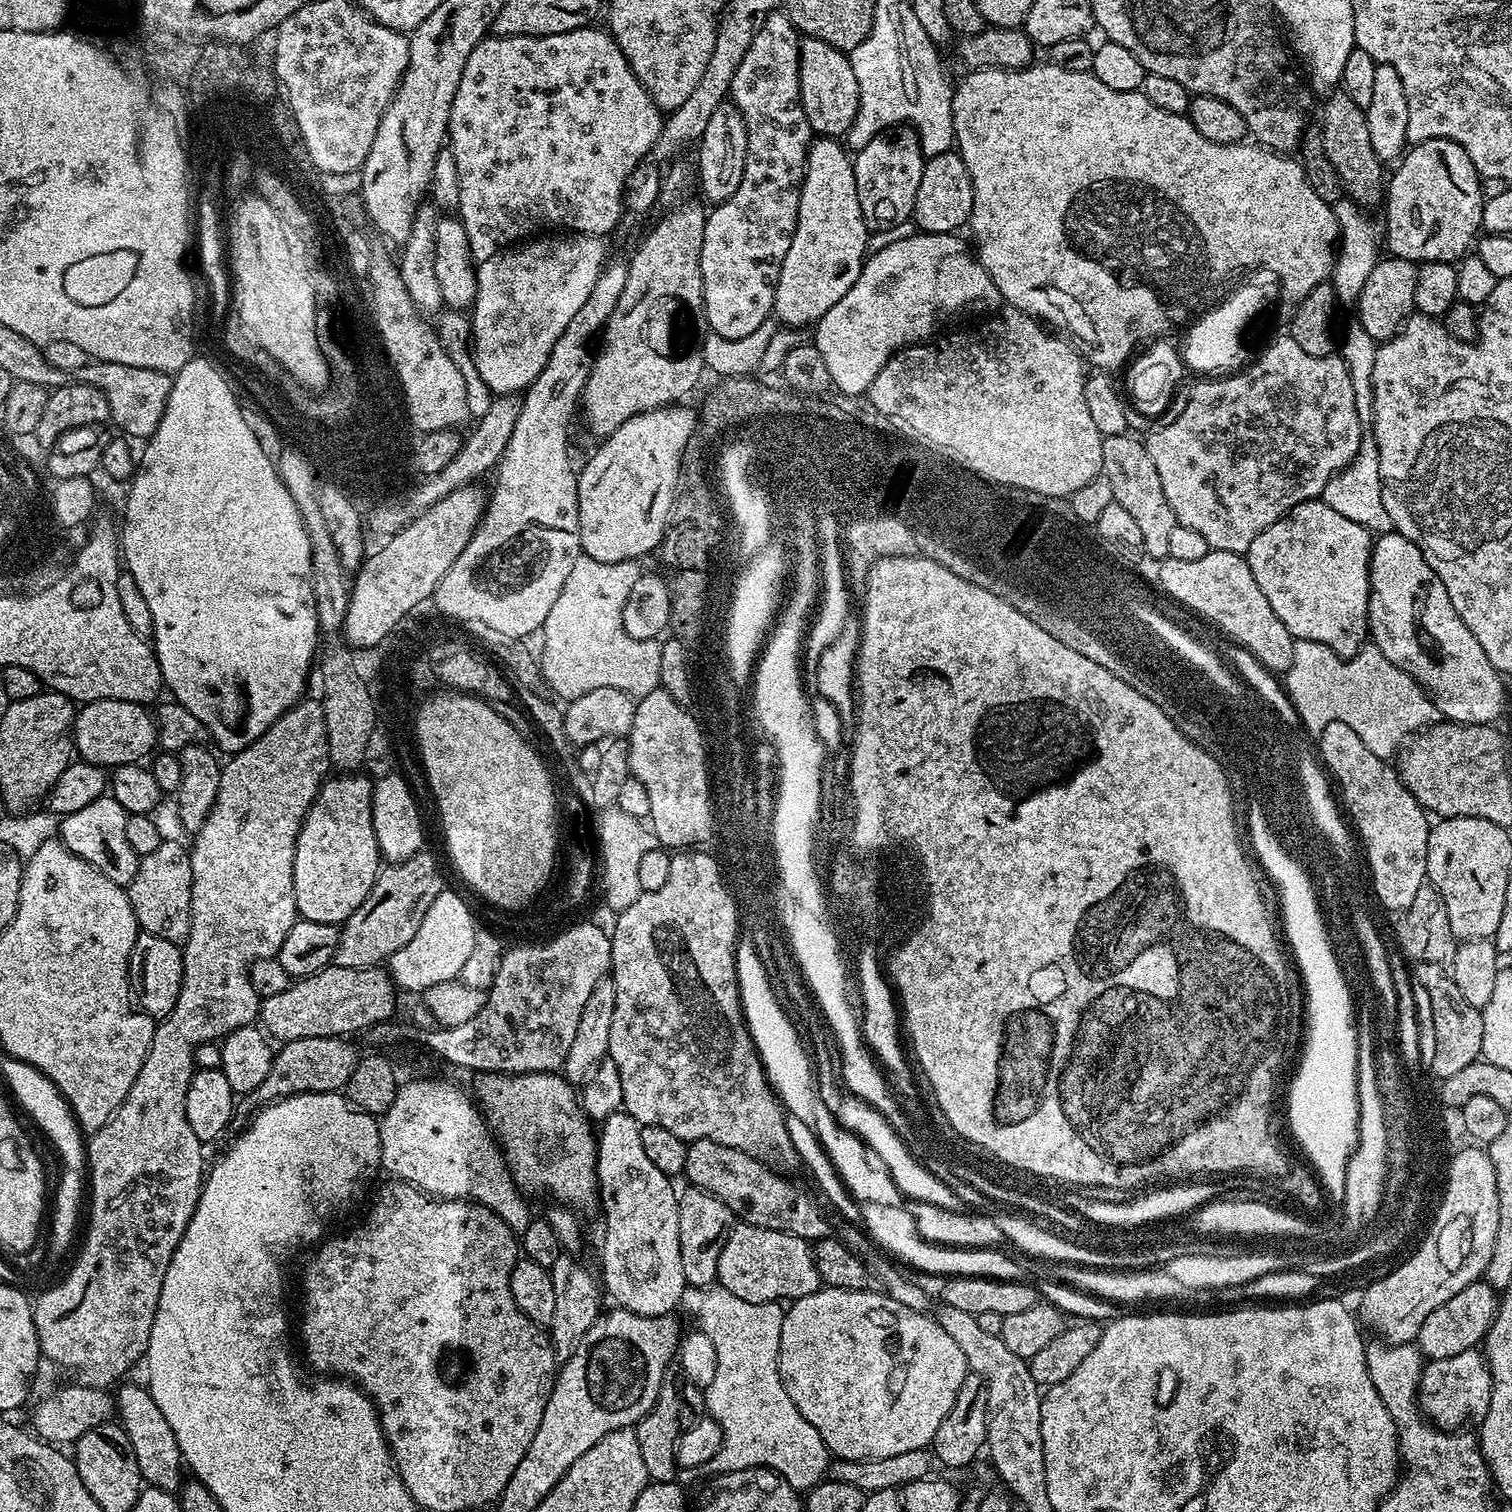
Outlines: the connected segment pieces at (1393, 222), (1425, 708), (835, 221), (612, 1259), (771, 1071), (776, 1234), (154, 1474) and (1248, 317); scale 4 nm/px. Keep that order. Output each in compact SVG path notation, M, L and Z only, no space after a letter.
M1434 138L1411 145L1395 168L1396 173L1393 176L1391 173L1386 184L1387 251L1420 264L1459 261L1481 235L1480 223L1486 199L1485 185L1474 162L1470 162L1470 154L1466 154L1458 142Z
M1296 640L1294 658L1282 684L1309 733L1318 734L1323 728L1330 726L1330 722L1346 722L1346 726L1350 726L1350 730L1354 730L1354 734L1358 734L1358 738L1366 742L1369 750L1385 758L1395 757L1409 737L1427 729L1438 720L1438 713L1428 699L1427 692L1414 678L1410 678L1410 674L1394 666L1394 662L1390 662L1390 658L1386 658L1375 646L1365 646L1356 655L1345 658L1335 656L1324 644Z
M816 138L808 147L808 161L804 167L804 181L800 187L798 202L798 222L790 250L782 258L782 270L774 290L772 311L781 325L793 330L804 330L804 327L815 325L854 282L858 282L860 271L870 248L870 233L862 218L862 206L858 202L858 186L854 178L853 157L849 149L836 138Z
M618 1111L610 1115L602 1121L601 1129L599 1129L597 1137L597 1156L596 1156L596 1175L598 1185L598 1196L600 1206L603 1206L606 1214L604 1218L604 1242L602 1244L602 1286L605 1293L608 1293L616 1300L614 1301L619 1307L626 1309L628 1312L642 1314L643 1316L665 1316L673 1313L680 1303L681 1294L685 1291L687 1284L685 1282L685 1274L682 1269L681 1244L678 1238L678 1206L679 1195L677 1189L674 1190L675 1184L671 1177L666 1176L662 1170L658 1168L647 1157L646 1150L643 1149L641 1130L643 1125L640 1125L634 1117L626 1111Z
M739 939L736 942L736 977L740 983L744 1022L748 1025L748 1033L756 1044L760 1061L764 1063L764 1073L768 1075L772 1089L793 1117L796 1115L802 1123L809 1124L809 1129L813 1133L822 1130L822 1118L818 1118L818 1106L810 1106L808 1086L802 1086L802 1074L814 1074L813 1057L806 1044L804 1049L791 1018L783 1012L782 1003L772 992L771 982L764 984L764 968L760 968L756 952L752 952L752 944L744 944Z
M743 1222L733 1227L732 1233L718 1254L718 1284L730 1290L745 1302L774 1304L791 1302L806 1294L814 1294L822 1286L816 1265L816 1253L809 1241L798 1238L793 1232L766 1230Z
M143 1383L123 1384L119 1385L120 1393L117 1391L114 1396L118 1423L127 1432L130 1446L134 1446L134 1458L138 1458L141 1481L154 1488L179 1493L182 1487L182 1457L178 1450L178 1438L174 1438L174 1430L170 1430L162 1410L158 1410L158 1402L154 1402Z
M1259 269L1254 281L1234 291L1226 300L1208 311L1188 332L1182 345L1185 365L1200 374L1226 374L1243 369L1252 353L1246 344L1246 332L1252 320L1258 317L1273 301L1279 299L1280 280L1272 272Z

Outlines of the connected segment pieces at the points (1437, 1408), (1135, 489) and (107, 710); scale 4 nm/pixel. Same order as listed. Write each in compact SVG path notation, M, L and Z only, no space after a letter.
M1479 1347L1462 1350L1462 1354L1454 1354L1454 1358L1428 1360L1420 1374L1418 1385L1418 1403L1424 1419L1444 1432L1459 1432L1468 1423L1479 1422L1486 1418L1486 1410L1490 1410L1490 1394L1492 1393L1492 1375L1488 1369L1488 1357Z
M1129 433L1105 436L1102 446L1103 475L1110 478L1114 491L1114 502L1125 507L1142 533L1145 555L1154 560L1165 559L1168 556L1168 539L1172 528L1177 525L1176 515L1170 508L1166 496L1162 492L1162 482L1159 481L1158 470L1151 461L1141 439L1130 437Z
M125 700L87 701L77 711L72 726L72 743L79 759L90 764L115 766L139 764L145 758L151 757L158 741L156 722L153 713L148 711L143 704Z

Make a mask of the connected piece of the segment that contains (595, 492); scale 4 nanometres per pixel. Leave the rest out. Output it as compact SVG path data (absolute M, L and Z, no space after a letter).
M683 403L669 404L666 408L655 408L640 412L634 418L622 422L603 441L604 444L579 469L578 486L578 530L580 531L580 550L583 555L594 558L596 562L639 561L647 552L655 553L666 537L668 515L674 512L677 503L678 485L682 480L684 452L696 432L697 413L683 408Z

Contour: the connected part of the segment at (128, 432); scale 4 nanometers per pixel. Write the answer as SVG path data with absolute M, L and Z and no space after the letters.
M89 362L83 364L76 373L75 379L81 384L100 388L108 403L108 415L111 423L116 423L125 437L137 436L140 442L158 430L158 422L165 413L166 402L172 389L171 375L142 366L122 366L122 362Z

